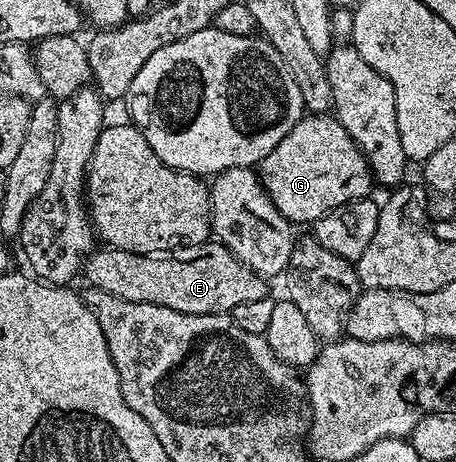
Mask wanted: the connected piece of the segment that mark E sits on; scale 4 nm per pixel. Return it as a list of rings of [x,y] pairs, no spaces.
[[[217,239],[205,241],[193,250],[192,255],[187,257],[190,257],[187,261],[181,261],[181,256],[178,255],[147,255],[123,249],[98,247],[86,259],[84,277],[90,280],[89,284],[93,288],[108,291],[108,295],[128,299],[132,303],[156,303],[160,307],[172,307],[172,311],[192,315],[229,314],[236,307],[240,307],[240,303],[252,303],[252,299],[264,299],[268,295],[267,278],[253,273],[244,262],[236,259],[236,255],[232,255],[232,251],[228,251],[228,247],[224,247]]]

